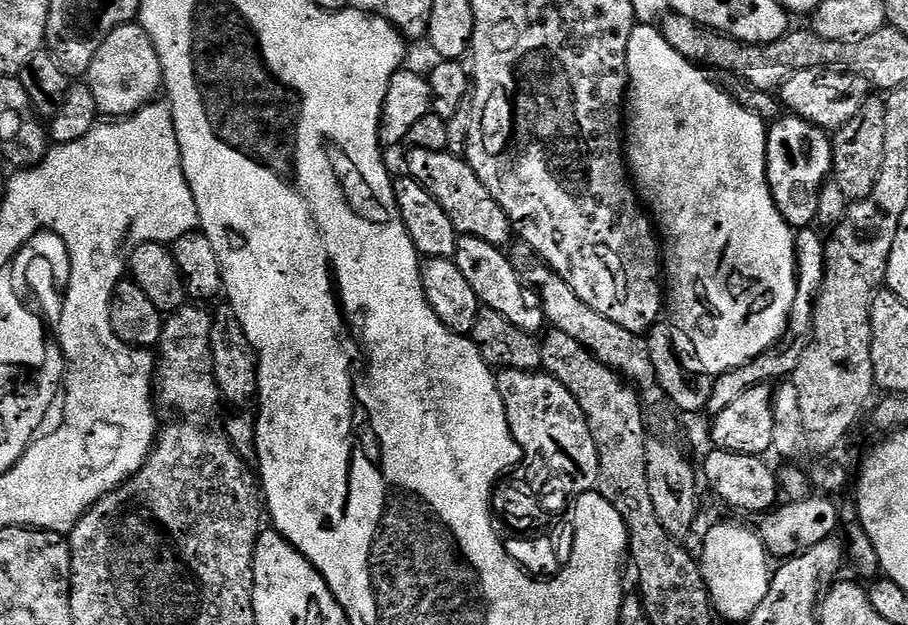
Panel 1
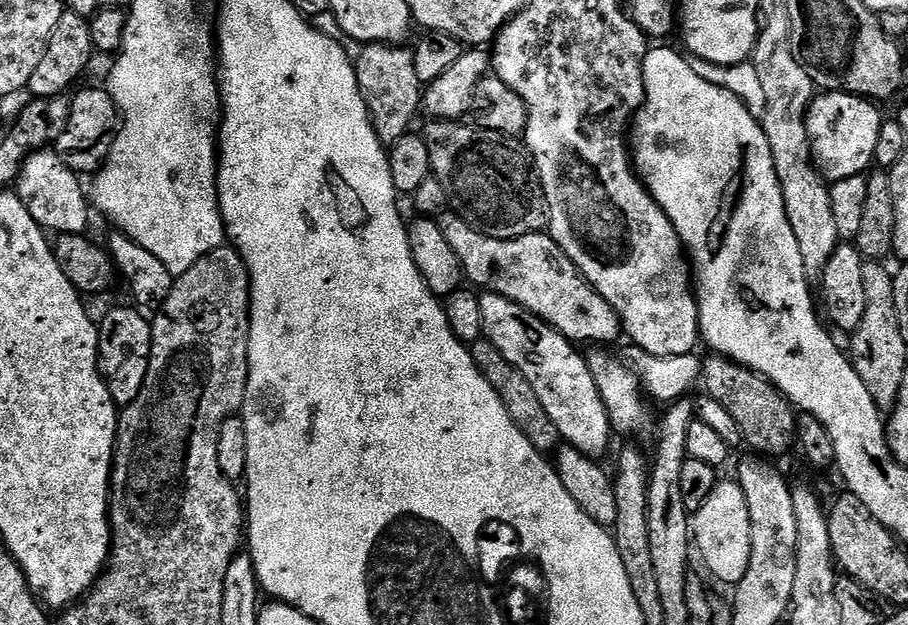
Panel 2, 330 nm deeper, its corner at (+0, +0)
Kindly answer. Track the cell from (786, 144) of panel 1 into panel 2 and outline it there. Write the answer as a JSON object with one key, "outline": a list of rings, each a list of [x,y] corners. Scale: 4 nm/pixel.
{"outline":[[[821,91],[808,106],[808,115],[804,117],[808,141],[812,144],[812,162],[825,181],[841,181],[842,178],[859,176],[865,173],[874,162],[875,143],[884,121],[879,108],[867,97],[850,95],[848,92]]]}

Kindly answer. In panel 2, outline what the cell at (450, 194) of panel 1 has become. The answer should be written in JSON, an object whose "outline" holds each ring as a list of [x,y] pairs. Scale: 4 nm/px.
{"outline":[[[451,210],[441,212],[438,219],[446,243],[453,248],[454,254],[458,254],[458,262],[462,262],[462,270],[469,285],[485,292],[493,292],[502,298],[510,298],[510,302],[518,302],[518,306],[530,310],[530,314],[542,318],[551,328],[577,345],[608,346],[611,340],[621,339],[620,315],[612,309],[610,302],[606,302],[606,298],[602,298],[602,294],[592,289],[592,285],[576,269],[574,262],[570,262],[568,255],[552,241],[551,235],[535,232],[522,238],[503,240],[482,234]]]}

